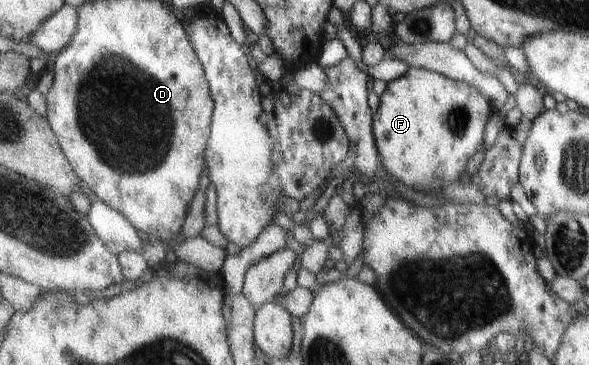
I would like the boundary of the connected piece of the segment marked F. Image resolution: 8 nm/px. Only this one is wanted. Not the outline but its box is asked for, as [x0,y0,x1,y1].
[373,68,494,194]

